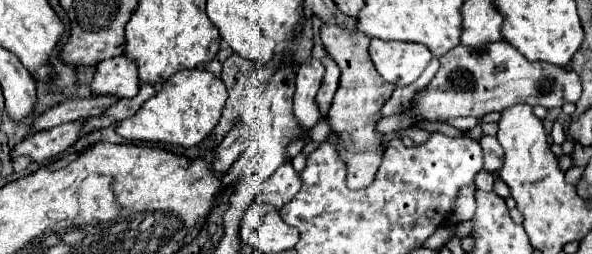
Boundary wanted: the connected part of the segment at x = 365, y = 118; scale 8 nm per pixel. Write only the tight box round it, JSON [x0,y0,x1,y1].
[321,22,393,190]

